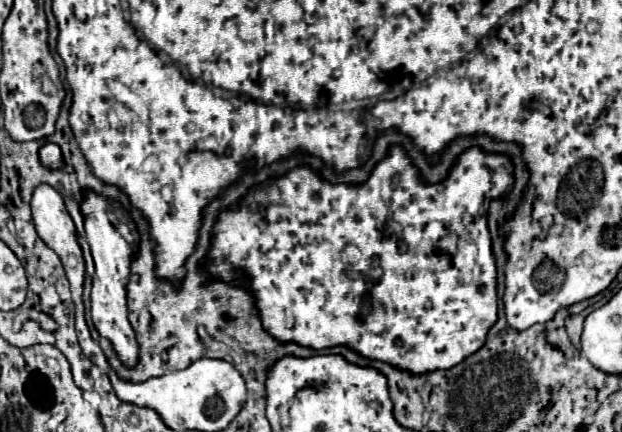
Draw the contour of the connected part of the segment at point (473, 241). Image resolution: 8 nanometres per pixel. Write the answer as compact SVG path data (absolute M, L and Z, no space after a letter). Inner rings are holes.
M393 148L389 152L389 156L375 166L371 178L361 186L327 184L309 168L305 168L305 166L295 168L287 176L277 180L279 200L275 204L265 206L265 218L257 218L257 210L255 210L255 202L253 202L251 194L241 202L243 204L241 210L223 212L219 216L219 222L215 224L215 230L213 230L213 250L211 250L213 264L209 266L209 272L217 278L223 278L223 280L233 280L241 272L245 272L247 286L255 292L257 308L261 312L261 320L263 320L265 330L281 342L297 342L303 346L311 346L315 350L345 344L345 346L357 350L359 354L363 354L371 360L383 360L383 362L389 362L393 366L401 366L403 370L409 370L413 374L425 374L429 370L439 370L439 368L447 370L447 368L455 366L457 362L461 362L463 358L467 358L469 354L477 352L485 342L487 330L497 320L497 272L495 272L495 258L491 254L491 236L487 230L487 204L493 198L499 198L499 196L509 192L509 188L513 184L511 170L513 168L505 156L485 154L479 148L469 148L467 152L463 152L461 158L457 160L457 164L453 166L449 178L445 182L433 184L433 186L423 184L417 178L415 166L411 164L411 160L405 156L405 152L401 148ZM451 232L459 234L455 258L447 258L445 254L441 254L437 250L437 242ZM347 244L355 244L363 254L363 258L355 264L355 270L341 262L341 252Z

